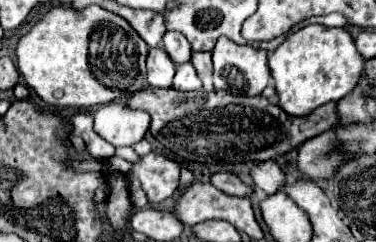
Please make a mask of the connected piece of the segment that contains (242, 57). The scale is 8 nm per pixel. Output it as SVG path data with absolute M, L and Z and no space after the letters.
M219 37L217 45L213 47L213 83L215 89L223 89L231 95L241 95L241 97L253 97L261 95L261 91L269 83L269 67L267 67L267 51L255 49L249 45L237 45L229 41L227 37Z

